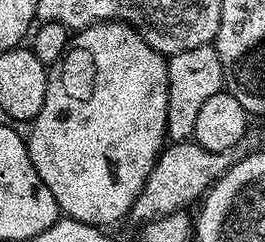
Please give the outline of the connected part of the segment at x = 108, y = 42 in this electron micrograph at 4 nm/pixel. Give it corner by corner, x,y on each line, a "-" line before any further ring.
105,20
99,24
92,24
88,28
79,29
71,37
68,49
62,58
48,68
48,81
46,82
46,98
42,102
42,110
32,121
32,133
27,140
30,162
34,162
34,170
38,170
38,178
50,186
50,194
58,202
61,213
69,220
77,220
83,224
108,226
115,220
120,220
129,215
150,174
156,165
156,160
166,144
168,131
166,130
166,112
168,110
168,61
160,53
155,52
143,36
128,24
121,24
118,20

